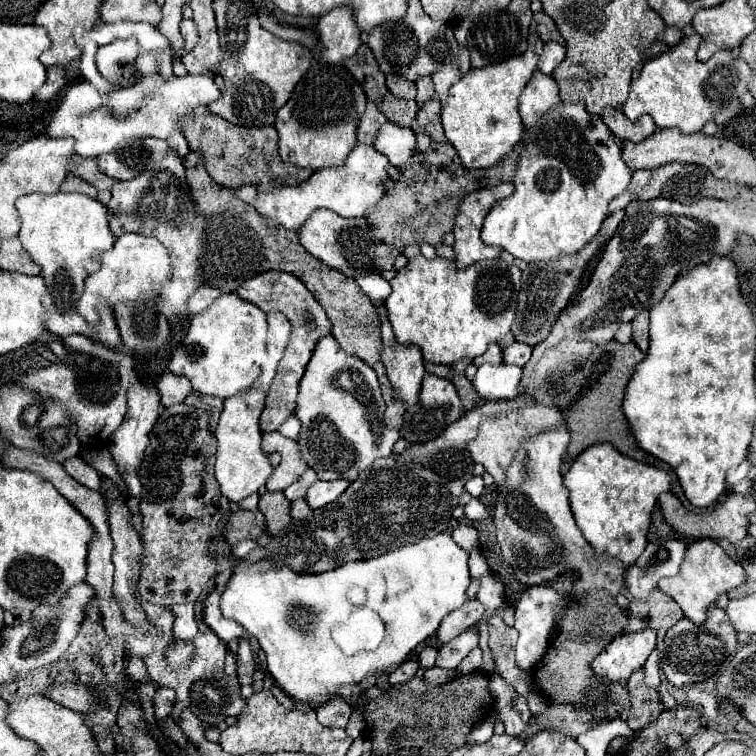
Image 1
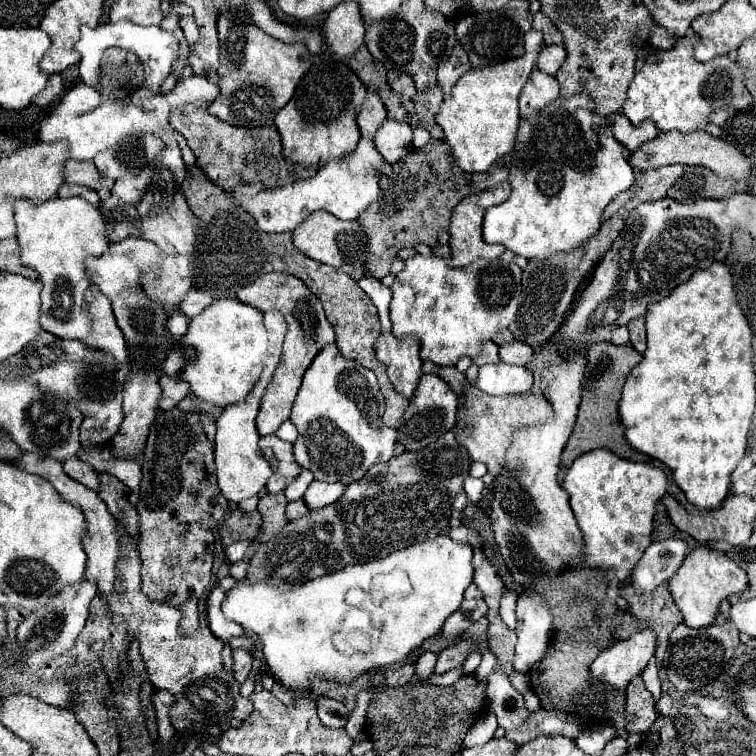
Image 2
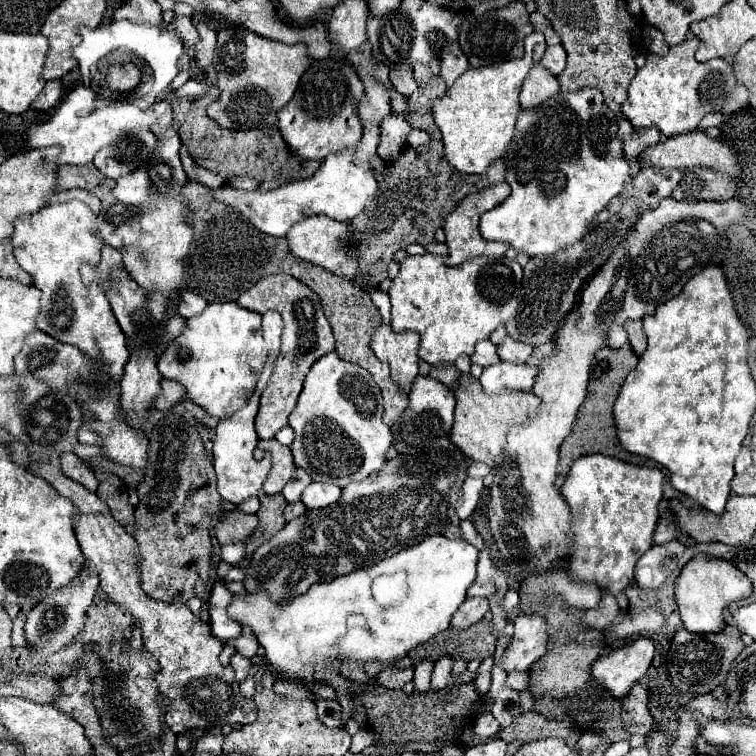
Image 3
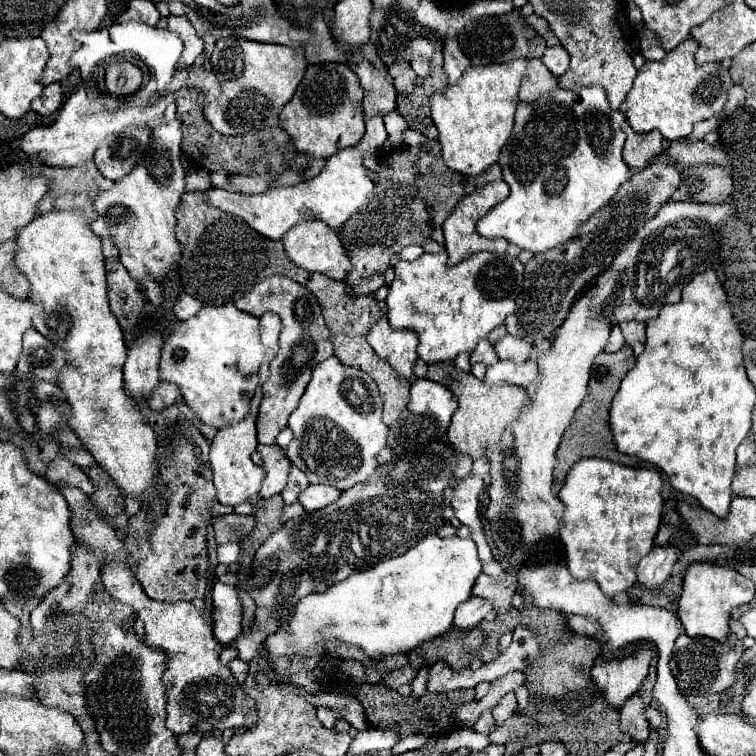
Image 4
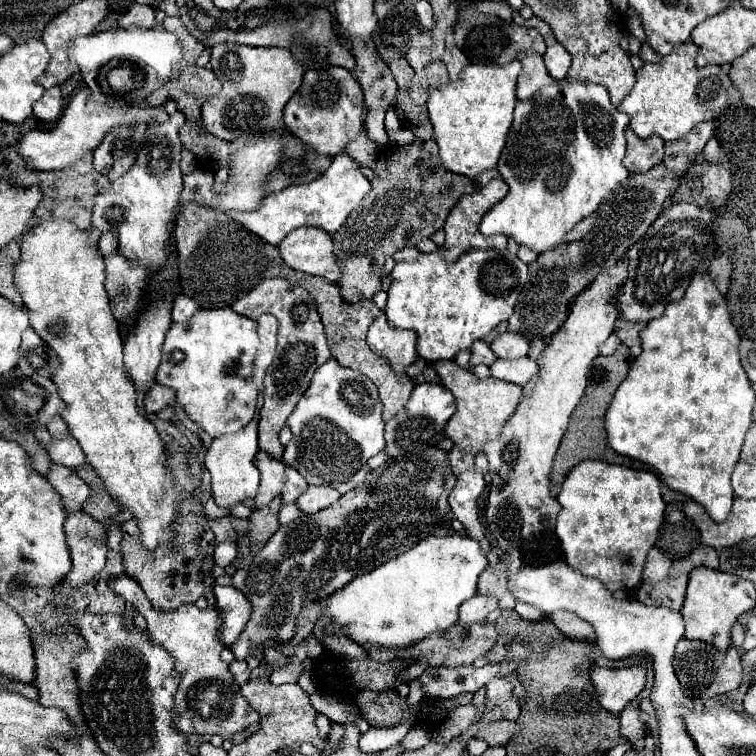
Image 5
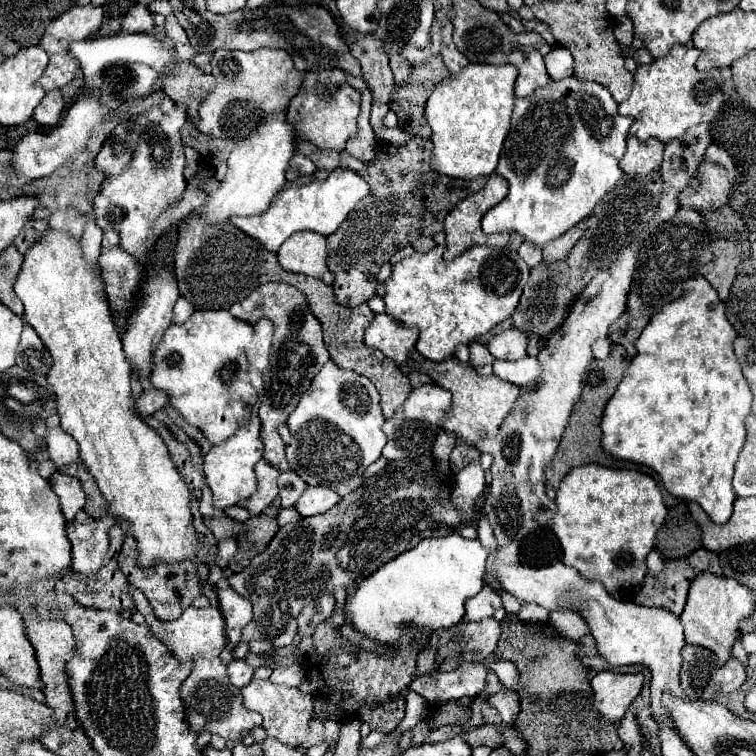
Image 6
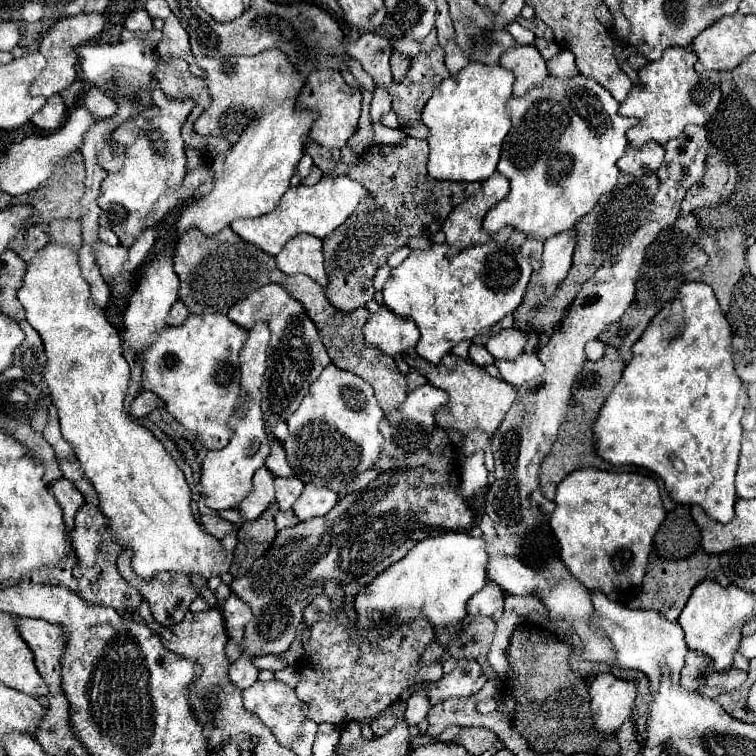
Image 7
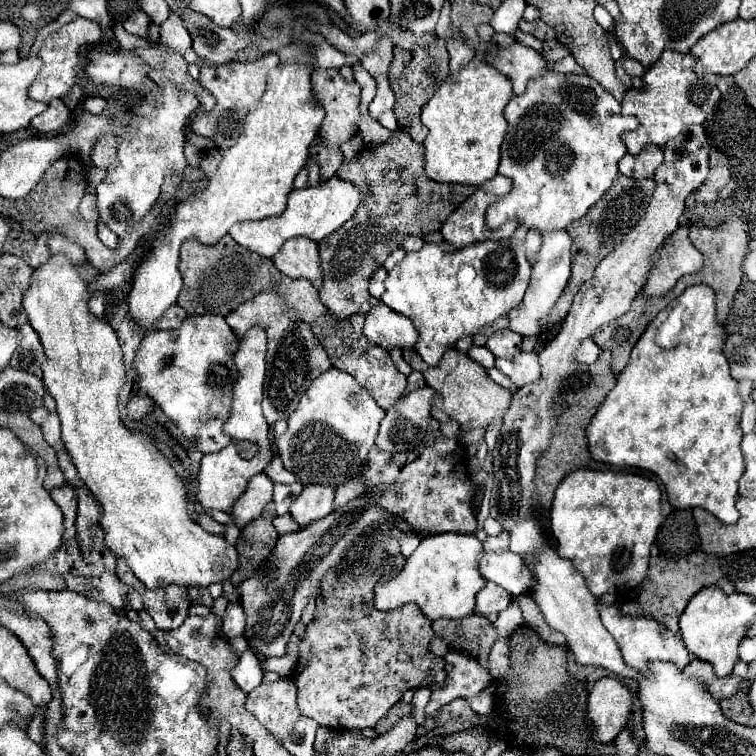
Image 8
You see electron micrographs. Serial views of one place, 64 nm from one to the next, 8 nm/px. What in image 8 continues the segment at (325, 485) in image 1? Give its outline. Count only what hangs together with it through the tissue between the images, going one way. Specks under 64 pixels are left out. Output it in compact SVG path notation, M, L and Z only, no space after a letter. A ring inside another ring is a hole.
M306 486L302 494L290 506L290 514L300 528L316 522L332 512L334 488L330 486Z

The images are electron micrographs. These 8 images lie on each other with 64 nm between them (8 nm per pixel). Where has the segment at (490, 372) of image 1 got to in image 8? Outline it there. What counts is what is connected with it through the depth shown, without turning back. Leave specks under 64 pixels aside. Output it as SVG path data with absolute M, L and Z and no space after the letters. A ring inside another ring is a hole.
M518 352L514 358L496 358L494 364L500 372L504 372L518 388L540 380L540 364L536 352Z

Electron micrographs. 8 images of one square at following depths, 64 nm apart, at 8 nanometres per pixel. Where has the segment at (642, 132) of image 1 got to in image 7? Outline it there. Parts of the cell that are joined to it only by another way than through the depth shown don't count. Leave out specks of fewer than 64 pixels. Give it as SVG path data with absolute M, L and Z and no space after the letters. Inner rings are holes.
M648 142L640 150L628 146L626 154L618 160L618 168L620 172L642 178L642 176L654 174L662 164L662 160L664 160L664 148L656 142Z

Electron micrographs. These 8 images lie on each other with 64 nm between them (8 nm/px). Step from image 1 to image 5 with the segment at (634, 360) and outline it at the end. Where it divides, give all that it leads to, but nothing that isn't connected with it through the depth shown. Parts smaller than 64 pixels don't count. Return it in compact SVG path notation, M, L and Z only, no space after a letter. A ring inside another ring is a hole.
M620 344L616 354L612 356L598 356L592 366L590 366L590 374L588 374L588 386L586 386L586 392L580 400L580 404L576 406L576 410L572 412L572 418L570 418L570 426L560 442L560 448L556 452L556 458L554 458L554 464L552 464L552 472L550 472L550 480L554 484L554 488L550 490L550 494L556 498L558 492L560 492L560 484L564 482L566 474L570 468L574 468L576 464L584 462L584 460L602 460L602 462L608 462L608 464L620 464L620 466L636 466L634 460L630 458L624 458L620 454L616 454L608 442L606 442L606 432L604 432L604 414L606 414L606 408L616 392L616 388L620 386L620 382L626 378L628 370L630 370L630 362L632 362L632 354L628 350L626 344Z

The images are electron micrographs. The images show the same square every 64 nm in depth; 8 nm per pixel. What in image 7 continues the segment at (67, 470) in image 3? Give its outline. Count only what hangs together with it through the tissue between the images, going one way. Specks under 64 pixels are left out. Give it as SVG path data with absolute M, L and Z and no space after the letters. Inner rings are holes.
M66 478L50 484L50 492L54 494L56 502L62 506L64 510L64 522L66 522L66 530L72 532L74 530L74 514L78 512L78 508L84 504L82 494L74 488L72 482L68 482Z

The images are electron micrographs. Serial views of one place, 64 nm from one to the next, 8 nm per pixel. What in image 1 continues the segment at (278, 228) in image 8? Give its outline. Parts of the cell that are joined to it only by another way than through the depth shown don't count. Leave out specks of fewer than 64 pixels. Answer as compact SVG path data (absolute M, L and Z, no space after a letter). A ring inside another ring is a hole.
M358 144L346 158L344 166L322 168L298 186L284 186L272 192L258 194L252 208L268 222L270 228L282 226L286 230L298 230L306 222L306 218L318 208L334 210L344 218L364 216L366 210L384 196L384 180L388 178L386 166L388 158L374 150L374 146Z

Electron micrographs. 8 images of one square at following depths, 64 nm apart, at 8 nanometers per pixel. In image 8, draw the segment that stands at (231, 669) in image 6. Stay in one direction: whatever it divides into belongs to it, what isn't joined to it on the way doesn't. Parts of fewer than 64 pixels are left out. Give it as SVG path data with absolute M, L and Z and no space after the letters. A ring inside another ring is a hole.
M250 648L240 656L238 666L234 666L232 670L232 678L246 694L262 684L262 668L256 654Z

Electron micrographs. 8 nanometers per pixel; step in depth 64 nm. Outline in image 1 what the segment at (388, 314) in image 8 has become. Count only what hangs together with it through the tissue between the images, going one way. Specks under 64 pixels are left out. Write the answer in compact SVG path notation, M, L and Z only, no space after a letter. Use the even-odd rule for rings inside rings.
M394 340L384 344L382 362L394 388L394 396L408 406L414 406L424 376L424 360L420 350L408 344L398 344Z

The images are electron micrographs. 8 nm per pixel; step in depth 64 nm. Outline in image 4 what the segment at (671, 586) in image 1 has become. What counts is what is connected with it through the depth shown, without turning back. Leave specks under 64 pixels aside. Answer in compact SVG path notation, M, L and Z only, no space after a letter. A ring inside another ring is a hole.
M694 562L690 564L684 576L682 594L678 600L678 616L690 638L704 636L704 638L712 638L724 644L730 634L728 622L732 618L732 612L744 604L750 604L752 600L754 600L754 582L750 582L736 570L728 566Z

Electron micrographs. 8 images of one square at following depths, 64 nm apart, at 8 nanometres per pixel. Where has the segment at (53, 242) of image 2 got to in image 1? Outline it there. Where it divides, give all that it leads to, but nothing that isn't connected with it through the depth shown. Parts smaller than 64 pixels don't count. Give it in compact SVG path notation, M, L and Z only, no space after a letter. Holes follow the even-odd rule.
M26 194L16 200L16 210L20 214L20 242L22 248L28 252L34 264L42 268L42 278L46 280L46 292L42 296L44 304L44 326L52 334L70 336L82 334L94 342L106 344L108 348L120 352L122 338L112 316L110 306L102 310L100 322L96 326L88 324L84 316L76 312L76 304L84 292L84 280L88 276L86 264L92 256L108 250L114 244L114 236L108 228L108 212L98 200L92 200L82 194Z

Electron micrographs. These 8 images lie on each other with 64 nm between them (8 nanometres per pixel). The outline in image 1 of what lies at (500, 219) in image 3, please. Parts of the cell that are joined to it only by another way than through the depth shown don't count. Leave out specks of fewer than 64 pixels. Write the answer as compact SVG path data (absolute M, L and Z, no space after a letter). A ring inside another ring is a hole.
M560 102L558 106L550 108L536 126L526 128L522 136L516 176L512 180L514 194L510 198L504 198L502 202L496 202L490 208L490 214L486 214L484 218L482 240L486 244L502 246L514 258L526 262L540 262L560 254L578 252L598 234L604 218L608 216L608 202L614 196L622 194L632 180L632 170L624 164L622 148L608 130L608 126L604 122L594 122L590 116L588 120L580 120L586 124L576 124L570 108L572 104Z

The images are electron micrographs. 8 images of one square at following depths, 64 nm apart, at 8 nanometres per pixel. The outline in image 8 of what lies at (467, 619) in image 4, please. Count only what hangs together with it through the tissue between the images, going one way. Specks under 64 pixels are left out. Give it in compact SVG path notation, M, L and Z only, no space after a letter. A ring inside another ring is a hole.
M488 582L476 596L476 614L490 614L490 612L500 614L510 606L510 602L512 596L502 586Z

